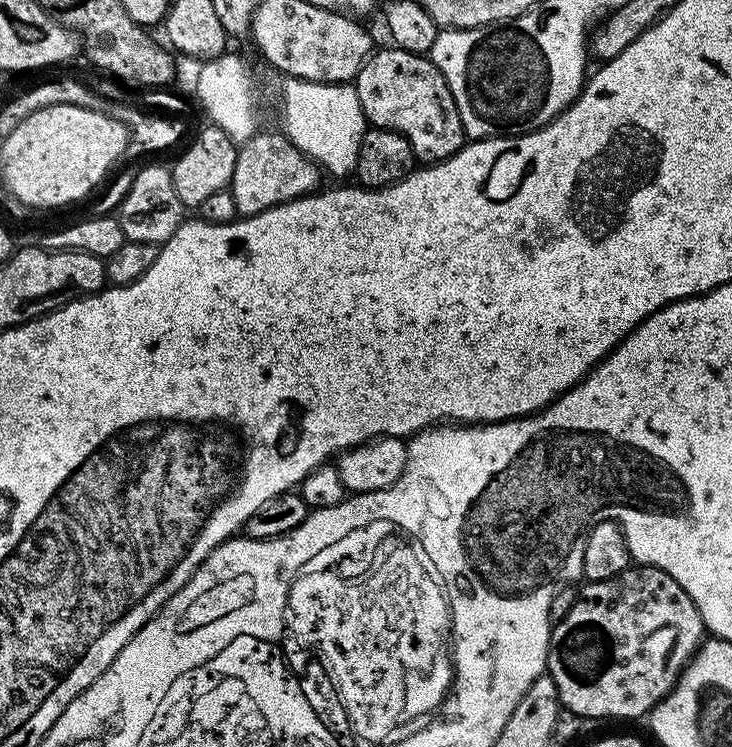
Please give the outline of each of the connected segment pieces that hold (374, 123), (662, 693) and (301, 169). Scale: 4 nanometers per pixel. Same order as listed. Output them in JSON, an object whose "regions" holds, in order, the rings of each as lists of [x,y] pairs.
{"regions":[[[[395,46],[373,51],[356,75],[354,87],[358,102],[362,102],[364,119],[371,127],[394,130],[410,142],[417,161],[425,165],[438,160],[449,160],[464,147],[464,127],[446,86],[446,78],[427,55],[419,56]]],[[[630,566],[625,572],[614,578],[593,580],[583,586],[585,588],[581,590],[580,597],[569,606],[568,613],[561,620],[557,619],[553,623],[552,637],[546,646],[546,672],[547,675],[554,678],[554,686],[558,686],[561,705],[567,711],[569,708],[576,716],[621,716],[624,720],[632,720],[635,716],[647,717],[652,709],[672,692],[672,687],[684,673],[685,666],[696,655],[696,649],[705,639],[706,629],[698,606],[694,606],[690,594],[686,594],[686,590],[682,590],[682,586],[678,586],[678,582],[674,582],[674,578],[670,578],[670,574],[666,574],[660,568]]],[[[260,130],[257,131],[256,135],[239,145],[230,191],[234,194],[234,206],[241,217],[257,216],[262,214],[262,210],[277,208],[280,204],[297,200],[303,196],[309,196],[312,192],[317,191],[321,187],[320,176],[322,177],[320,165],[315,164],[308,156],[302,155],[289,142],[283,131],[264,132],[264,130]]]]}

